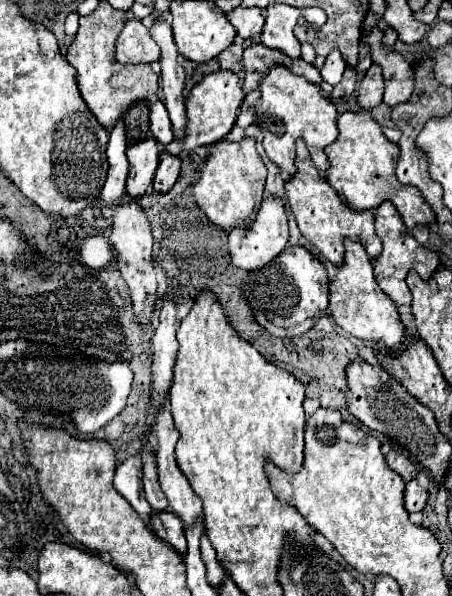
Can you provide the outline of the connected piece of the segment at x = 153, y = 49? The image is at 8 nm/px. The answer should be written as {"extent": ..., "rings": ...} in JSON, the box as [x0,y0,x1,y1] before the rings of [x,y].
{"extent":[117,19,159,63],"rings":[[[129,19],[117,39],[117,61],[151,63],[159,61],[159,45],[151,39],[149,29],[139,19]]]}

